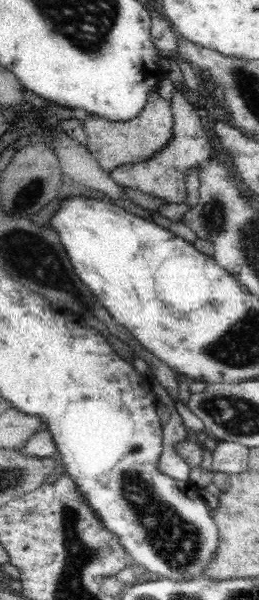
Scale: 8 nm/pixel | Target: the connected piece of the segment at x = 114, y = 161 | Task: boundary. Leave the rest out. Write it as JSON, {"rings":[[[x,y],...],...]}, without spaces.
{"rings":[[[152,91],[143,110],[129,122],[111,122],[106,118],[99,118],[94,114],[87,115],[83,120],[83,128],[87,133],[88,152],[95,158],[96,164],[102,172],[107,174],[111,170],[134,162],[145,162],[159,150],[163,150],[173,138],[173,113],[171,105],[158,92]]]}

